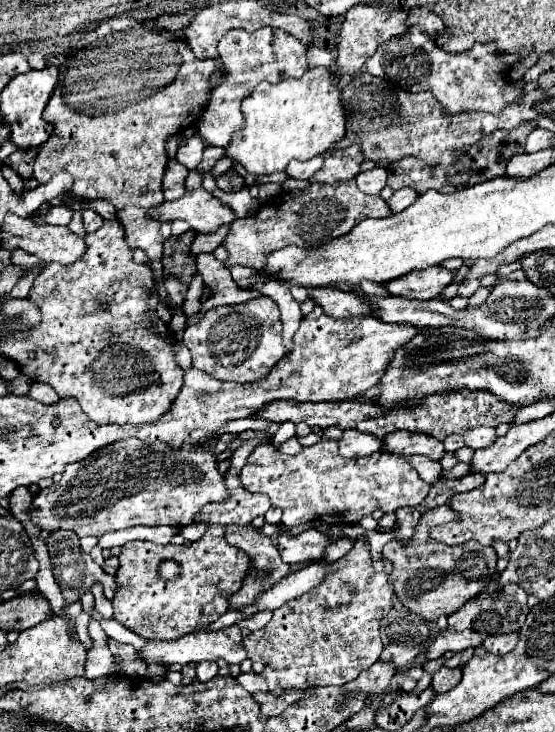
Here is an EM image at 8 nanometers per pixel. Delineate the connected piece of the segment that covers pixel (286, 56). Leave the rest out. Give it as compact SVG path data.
M259 28L255 32L245 30L231 30L229 34L219 40L219 58L223 60L227 68L227 78L221 86L213 90L209 108L205 110L201 122L199 122L199 134L211 144L211 146L227 146L231 142L231 134L243 126L243 114L239 102L251 94L251 90L267 80L271 84L277 84L283 78L299 78L307 70L307 48L293 36L289 36L283 30L273 28Z

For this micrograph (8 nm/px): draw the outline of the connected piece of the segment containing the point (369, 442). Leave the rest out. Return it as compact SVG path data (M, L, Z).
M345 430L343 438L339 442L341 442L339 452L343 458L371 456L373 452L379 452L385 448L383 438L375 438L373 434L365 434L359 430Z

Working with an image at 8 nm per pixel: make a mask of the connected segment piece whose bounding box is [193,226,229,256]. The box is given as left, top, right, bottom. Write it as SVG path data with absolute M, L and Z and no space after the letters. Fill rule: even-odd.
M221 226L219 232L213 232L213 234L199 234L199 238L195 238L195 244L193 244L193 250L195 250L195 256L199 252L213 252L217 246L223 244L223 238L227 236L229 232L229 226Z

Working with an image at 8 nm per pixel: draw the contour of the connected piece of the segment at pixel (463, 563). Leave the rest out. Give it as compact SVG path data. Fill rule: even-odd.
M449 506L431 508L421 516L413 536L407 542L391 540L383 546L383 556L393 564L391 578L395 582L395 594L399 602L429 622L435 622L441 614L449 616L455 610L459 610L465 602L483 592L495 576L497 554L493 546L481 546L479 542L447 546L435 542L429 536L433 526L441 526L453 520L459 520L459 516Z

